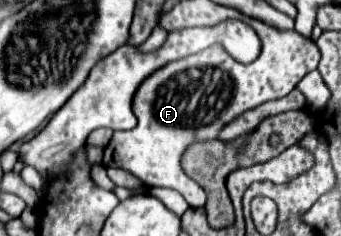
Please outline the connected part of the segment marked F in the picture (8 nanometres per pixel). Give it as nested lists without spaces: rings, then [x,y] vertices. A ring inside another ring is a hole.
[[[246,16],[246,22],[262,40],[262,54],[252,64],[240,64],[222,46],[212,46],[182,60],[158,68],[154,76],[142,82],[134,94],[134,116],[138,124],[132,130],[118,130],[104,148],[102,166],[116,166],[138,176],[146,186],[162,186],[178,190],[190,208],[202,208],[204,190],[184,174],[180,158],[196,140],[216,138],[218,132],[242,112],[262,102],[286,96],[320,60],[318,46],[300,36],[296,30],[280,30],[258,18]]]

